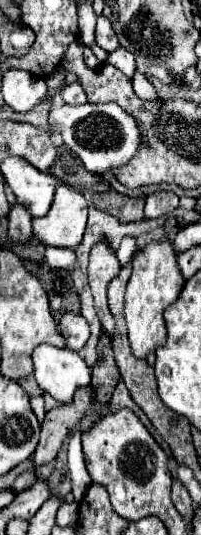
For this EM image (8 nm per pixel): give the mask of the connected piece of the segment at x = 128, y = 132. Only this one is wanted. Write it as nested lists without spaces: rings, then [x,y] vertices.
[[[53,101],[49,109],[49,125],[53,133],[59,133],[63,137],[63,143],[83,161],[85,169],[89,169],[91,173],[101,173],[125,165],[141,145],[137,123],[115,103],[67,105],[61,101]]]

